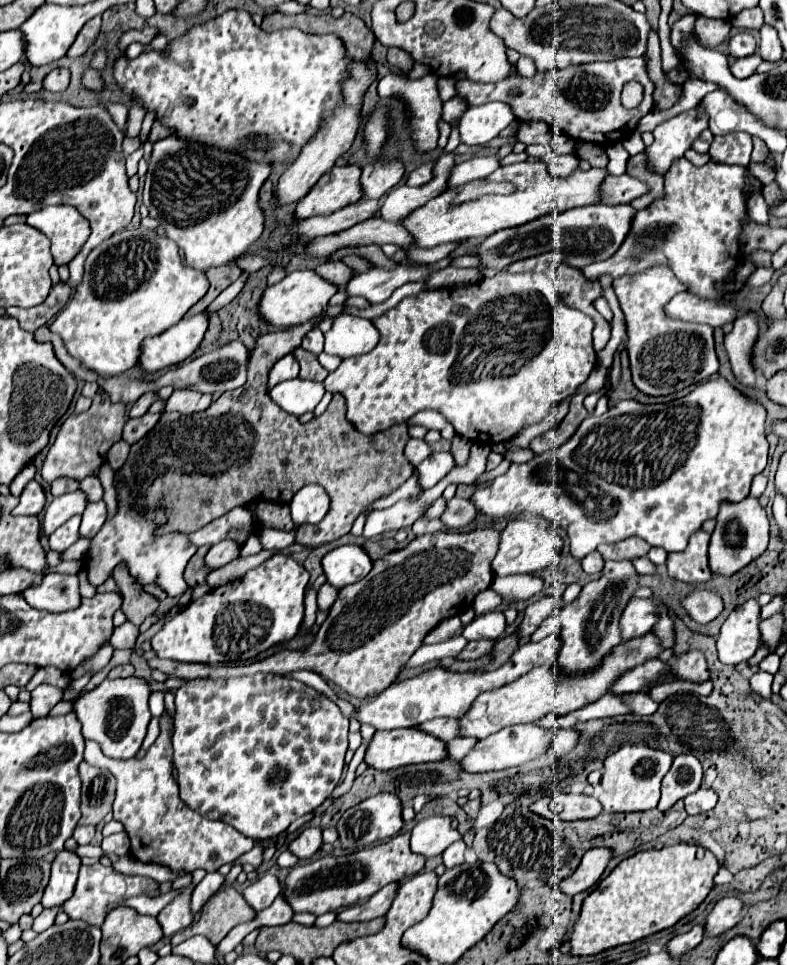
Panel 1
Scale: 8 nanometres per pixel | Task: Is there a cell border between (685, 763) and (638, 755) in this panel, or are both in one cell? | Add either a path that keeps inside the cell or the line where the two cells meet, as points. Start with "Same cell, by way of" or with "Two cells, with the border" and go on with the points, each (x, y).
Two cells, with the border (657, 809), (661, 796), (661, 781), (672, 767), (673, 757)

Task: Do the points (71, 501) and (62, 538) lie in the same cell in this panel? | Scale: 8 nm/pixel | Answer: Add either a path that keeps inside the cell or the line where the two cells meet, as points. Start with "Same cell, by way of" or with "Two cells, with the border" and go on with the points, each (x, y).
Two cells, with the border (49, 535), (70, 520), (72, 516), (76, 514), (82, 515)

